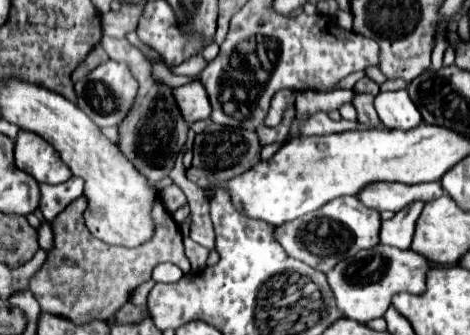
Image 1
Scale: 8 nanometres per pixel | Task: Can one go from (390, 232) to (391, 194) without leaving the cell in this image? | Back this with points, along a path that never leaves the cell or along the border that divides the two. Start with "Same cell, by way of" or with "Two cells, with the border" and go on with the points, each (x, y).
Two cells, with the border (395, 213), (402, 212), (404, 208), (407, 208), (407, 205), (414, 204), (414, 202), (417, 202), (418, 200), (420, 200), (421, 203), (425, 203)

